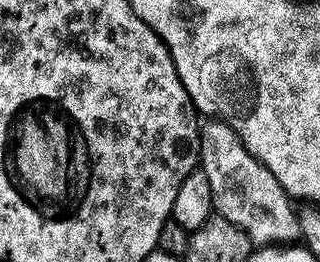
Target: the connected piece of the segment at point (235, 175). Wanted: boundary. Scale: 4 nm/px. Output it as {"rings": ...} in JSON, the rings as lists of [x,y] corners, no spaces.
{"rings":[[[210,119],[201,126],[201,131],[198,160],[212,187],[214,213],[243,229],[255,246],[297,242],[300,237],[297,212],[294,205],[290,206],[292,199],[282,190],[276,175],[250,154],[228,123]]]}

